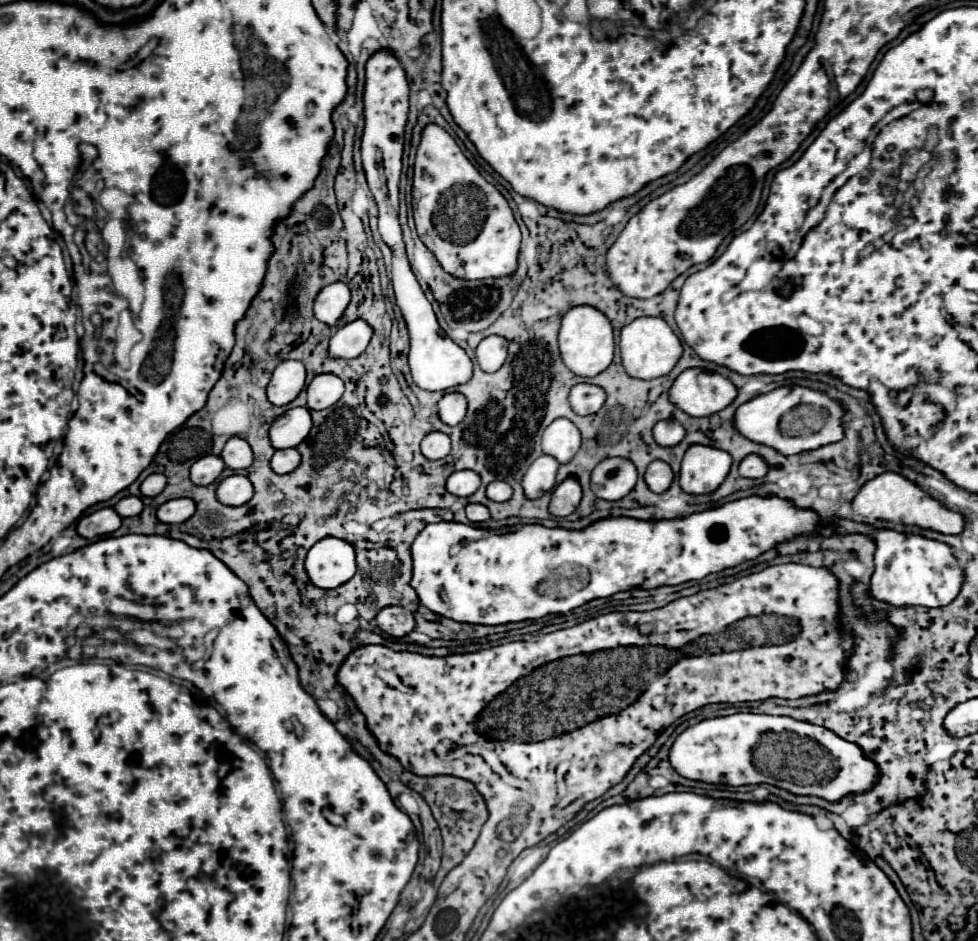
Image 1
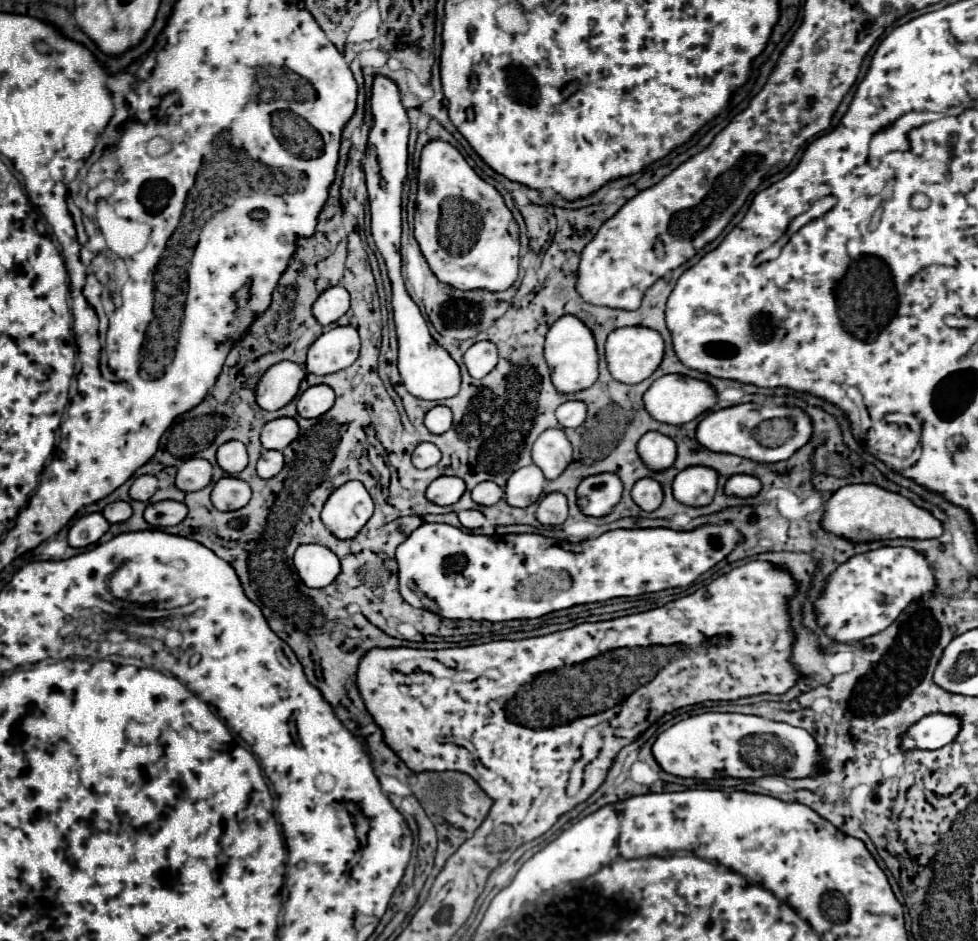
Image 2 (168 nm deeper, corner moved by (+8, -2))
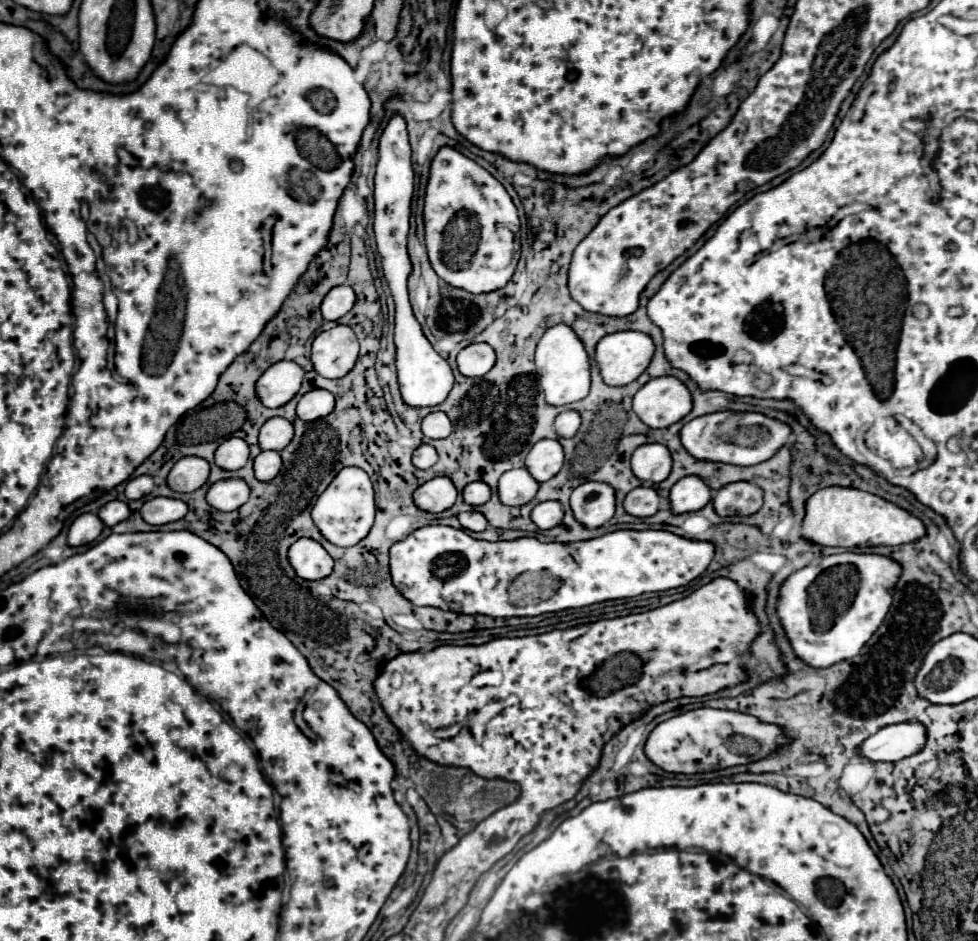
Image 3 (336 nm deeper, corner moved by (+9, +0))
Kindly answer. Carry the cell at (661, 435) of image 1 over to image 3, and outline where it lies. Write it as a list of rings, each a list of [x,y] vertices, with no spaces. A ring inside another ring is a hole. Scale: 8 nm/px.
[[[644,444],[632,454],[632,472],[642,482],[660,484],[668,478],[672,468],[672,456],[662,444]]]

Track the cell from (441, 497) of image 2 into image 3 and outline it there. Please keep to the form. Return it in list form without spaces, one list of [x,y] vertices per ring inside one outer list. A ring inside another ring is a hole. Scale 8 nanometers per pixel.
[[[438,476],[416,488],[414,502],[420,510],[444,512],[456,502],[456,496],[458,496],[458,490],[454,488],[452,480]]]

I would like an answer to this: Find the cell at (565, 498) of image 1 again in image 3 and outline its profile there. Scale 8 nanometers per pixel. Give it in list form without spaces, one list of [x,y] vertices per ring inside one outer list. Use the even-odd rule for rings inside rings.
[[[548,500],[548,502],[540,502],[534,506],[532,510],[532,522],[540,528],[540,530],[550,530],[554,526],[558,526],[562,522],[562,508],[556,500]]]

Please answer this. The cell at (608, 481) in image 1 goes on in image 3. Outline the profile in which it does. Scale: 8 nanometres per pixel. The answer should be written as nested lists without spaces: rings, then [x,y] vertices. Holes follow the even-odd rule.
[[[602,482],[580,484],[570,496],[570,506],[584,528],[600,528],[614,516],[614,488]]]

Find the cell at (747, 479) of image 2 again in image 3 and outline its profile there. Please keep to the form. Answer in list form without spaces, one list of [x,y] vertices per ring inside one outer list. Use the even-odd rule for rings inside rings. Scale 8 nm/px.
[[[734,482],[720,488],[714,496],[718,516],[752,516],[762,506],[762,490],[752,482]]]

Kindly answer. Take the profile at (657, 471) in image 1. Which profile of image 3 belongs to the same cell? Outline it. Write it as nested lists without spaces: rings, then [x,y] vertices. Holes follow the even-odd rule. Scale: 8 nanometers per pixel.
[[[638,486],[626,496],[624,510],[632,516],[648,518],[648,516],[654,516],[658,512],[658,504],[660,504],[660,496],[654,488]]]

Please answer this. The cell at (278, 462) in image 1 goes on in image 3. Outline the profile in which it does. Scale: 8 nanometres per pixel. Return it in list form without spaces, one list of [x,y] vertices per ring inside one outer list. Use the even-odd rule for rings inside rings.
[[[274,450],[260,452],[260,454],[254,458],[254,474],[256,474],[256,478],[262,480],[262,482],[274,480],[276,474],[280,472],[280,466],[282,466],[280,454],[274,452]]]

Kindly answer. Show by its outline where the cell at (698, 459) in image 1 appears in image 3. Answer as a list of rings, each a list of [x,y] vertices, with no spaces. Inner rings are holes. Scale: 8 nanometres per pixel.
[[[686,476],[670,488],[670,512],[672,514],[688,514],[702,510],[710,500],[710,488],[698,476]]]

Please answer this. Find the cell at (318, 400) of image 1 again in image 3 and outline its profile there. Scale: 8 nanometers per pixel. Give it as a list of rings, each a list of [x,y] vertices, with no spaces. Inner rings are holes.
[[[310,390],[300,398],[296,406],[296,414],[304,422],[314,422],[318,418],[324,418],[332,410],[334,410],[334,396],[328,390]]]

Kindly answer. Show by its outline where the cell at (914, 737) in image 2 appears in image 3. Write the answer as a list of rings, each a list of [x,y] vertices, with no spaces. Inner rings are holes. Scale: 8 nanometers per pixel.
[[[902,722],[880,728],[860,744],[860,756],[872,762],[896,762],[918,752],[926,742],[926,728],[918,722]]]

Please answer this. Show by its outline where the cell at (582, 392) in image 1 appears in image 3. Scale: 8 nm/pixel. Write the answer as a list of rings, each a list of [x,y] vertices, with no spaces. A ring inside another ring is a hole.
[[[568,410],[568,412],[562,412],[556,416],[556,422],[554,422],[554,428],[556,428],[556,434],[560,438],[572,438],[576,436],[578,428],[580,428],[580,414],[574,412],[574,410]]]

